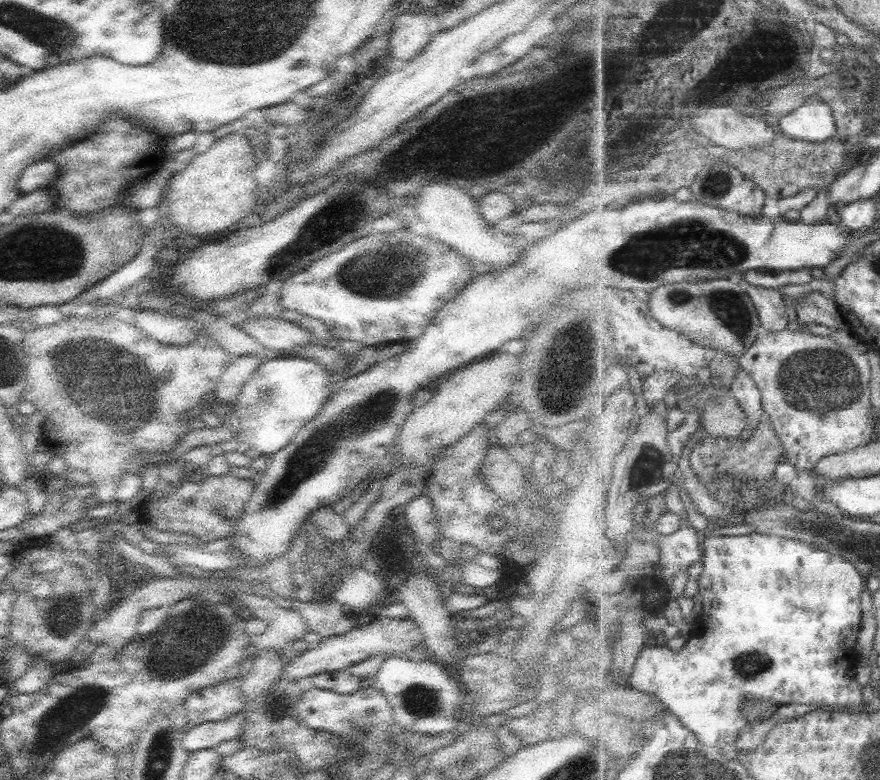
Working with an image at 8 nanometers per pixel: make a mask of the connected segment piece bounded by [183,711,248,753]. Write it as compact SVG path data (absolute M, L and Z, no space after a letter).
M244 711L227 720L209 722L193 726L183 737L183 745L188 753L215 748L226 740L234 740L243 735L248 714Z

